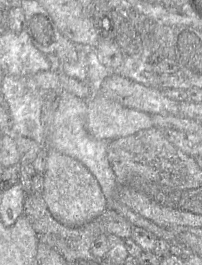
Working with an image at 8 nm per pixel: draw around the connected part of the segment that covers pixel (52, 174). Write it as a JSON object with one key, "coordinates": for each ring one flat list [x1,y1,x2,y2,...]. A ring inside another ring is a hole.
{"coordinates":[[47,137,45,139,45,144,46,144,46,149,47,149,47,168,44,173,44,189,42,192,42,197,47,205,50,213,58,222,60,222,63,225,68,226,68,227,80,227,80,226,83,226,83,225,89,223,90,221,95,220,101,213,103,213,107,209,107,201,106,201,106,198,102,192,102,189,101,189,98,181,93,176,93,174,78,160,76,160,73,157,70,157,68,155,65,155,63,153,60,153,59,151,53,149,53,148,48,148,47,147]]}

